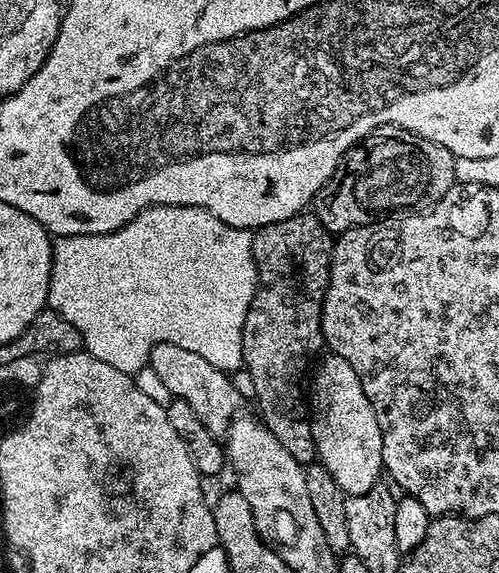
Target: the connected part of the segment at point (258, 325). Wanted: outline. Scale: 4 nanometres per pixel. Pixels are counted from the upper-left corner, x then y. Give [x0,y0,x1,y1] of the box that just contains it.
[242,213,334,464]

